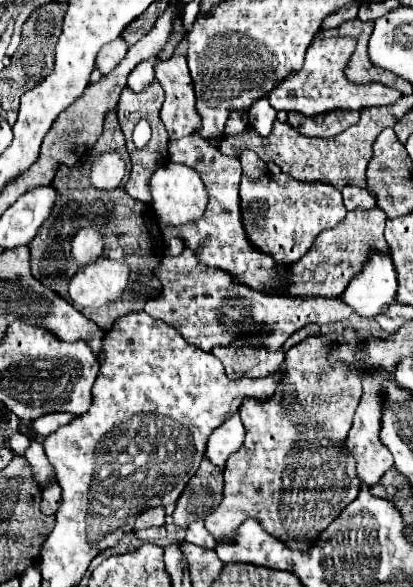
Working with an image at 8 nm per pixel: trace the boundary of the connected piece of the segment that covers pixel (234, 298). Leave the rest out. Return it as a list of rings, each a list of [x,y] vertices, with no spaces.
[[[188,247],[176,257],[164,257],[156,269],[156,277],[164,287],[164,295],[146,301],[144,311],[150,317],[172,325],[190,345],[204,351],[212,351],[216,345],[230,345],[236,337],[248,337],[248,333],[266,329],[268,335],[264,335],[264,347],[272,353],[278,351],[294,331],[308,323],[346,321],[356,313],[352,307],[344,305],[340,297],[276,297],[256,293],[246,285],[236,285],[228,273],[198,263]]]

